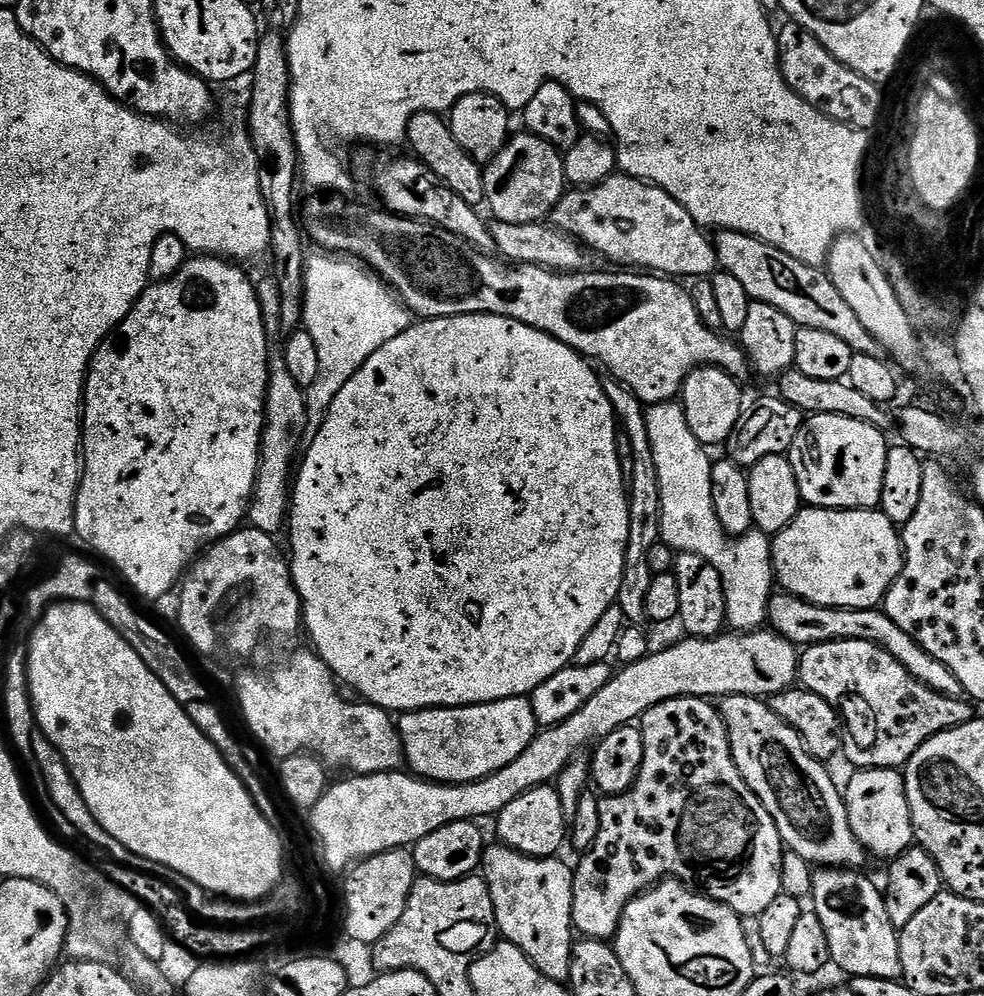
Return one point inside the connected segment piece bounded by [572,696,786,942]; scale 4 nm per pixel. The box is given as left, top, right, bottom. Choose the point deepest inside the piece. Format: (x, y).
(689, 816)

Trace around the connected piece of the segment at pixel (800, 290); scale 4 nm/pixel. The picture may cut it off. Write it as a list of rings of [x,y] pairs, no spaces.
[[[717,231],[714,247],[717,265],[742,282],[746,294],[753,302],[769,304],[782,310],[782,314],[789,316],[801,328],[830,330],[830,334],[838,334],[838,338],[850,346],[853,354],[861,352],[871,356],[881,355],[879,342],[870,335],[866,326],[862,326],[862,322],[858,322],[858,314],[854,314],[846,298],[838,294],[827,271],[806,266],[798,262],[798,258],[790,258],[790,254],[741,232]]]

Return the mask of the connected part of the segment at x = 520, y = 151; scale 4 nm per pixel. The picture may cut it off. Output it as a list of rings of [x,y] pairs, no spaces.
[[[520,130],[504,145],[497,156],[484,168],[486,208],[502,223],[534,223],[551,217],[553,208],[566,191],[564,157],[561,149]]]

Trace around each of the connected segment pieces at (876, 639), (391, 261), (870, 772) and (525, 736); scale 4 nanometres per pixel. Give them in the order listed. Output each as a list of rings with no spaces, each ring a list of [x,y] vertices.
[[[780,590],[768,602],[768,624],[771,631],[786,637],[797,646],[824,644],[828,640],[861,640],[876,644],[885,648],[899,664],[906,666],[914,679],[930,686],[930,690],[943,696],[960,698],[965,695],[958,678],[954,678],[954,674],[950,674],[950,670],[942,666],[942,662],[938,662],[934,654],[922,650],[922,646],[918,646],[918,642],[914,642],[914,638],[910,638],[910,634],[906,634],[906,630],[902,630],[902,626],[898,626],[898,622],[890,619],[879,607],[823,608]]]
[[[328,194],[325,197],[325,200],[312,200],[305,206],[304,220],[302,216],[303,231],[309,237],[312,235],[324,247],[321,249],[327,250],[332,254],[347,254],[371,268],[399,296],[413,317],[420,320],[437,320],[438,318],[446,318],[447,316],[508,316],[511,320],[529,324],[532,328],[548,332],[556,340],[560,340],[566,346],[573,348],[575,352],[579,352],[581,356],[595,362],[601,369],[604,367],[611,379],[627,386],[645,406],[664,404],[667,400],[676,400],[684,391],[684,379],[696,368],[721,368],[726,374],[730,374],[738,382],[744,382],[744,379],[750,376],[748,355],[746,355],[743,348],[740,347],[735,339],[721,334],[715,328],[708,328],[704,325],[692,301],[691,291],[687,287],[683,288],[680,285],[683,283],[677,282],[675,279],[665,278],[659,274],[641,274],[636,270],[612,270],[616,272],[592,272],[593,270],[560,272],[532,264],[509,266],[507,263],[501,262],[499,259],[473,248],[472,245],[466,243],[462,238],[458,238],[454,234],[442,230],[437,224],[429,224],[422,220],[412,220],[409,216],[398,216],[387,210],[381,210],[379,207],[376,209],[367,208],[364,204],[351,204],[347,200],[349,197],[344,194]]]
[[[866,768],[857,770],[850,786],[843,793],[848,811],[850,830],[865,853],[895,858],[913,847],[912,815],[903,775],[895,768]]]
[[[511,696],[489,704],[467,704],[465,708],[419,708],[417,712],[403,713],[398,727],[407,767],[415,775],[438,784],[465,784],[486,778],[502,770],[502,766],[510,766],[510,762],[530,746],[538,731],[528,696]]]

